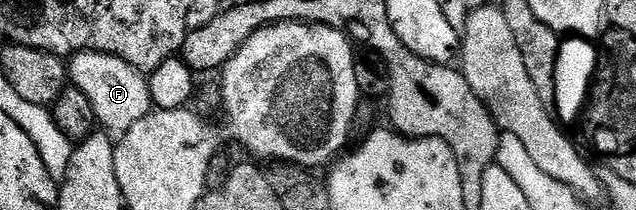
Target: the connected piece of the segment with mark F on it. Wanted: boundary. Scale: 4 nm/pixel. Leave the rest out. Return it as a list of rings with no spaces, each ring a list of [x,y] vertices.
[[[94,51],[76,52],[69,61],[69,81],[85,91],[89,103],[93,103],[96,122],[112,134],[126,133],[133,123],[137,123],[137,119],[145,119],[145,115],[153,112],[147,77],[140,69],[125,63],[125,59]]]

